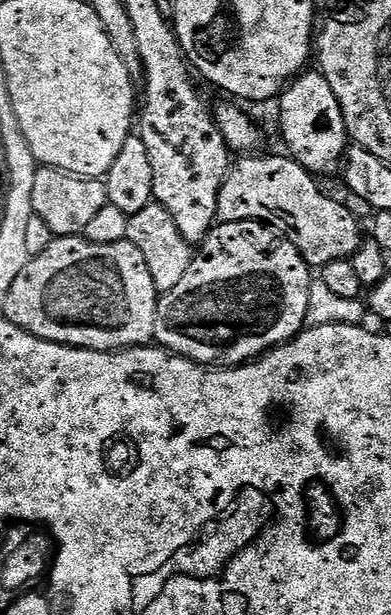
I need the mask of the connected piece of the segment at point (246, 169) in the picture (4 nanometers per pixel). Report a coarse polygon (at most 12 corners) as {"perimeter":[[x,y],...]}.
{"perimeter":[[290,155],[232,163],[218,219],[278,226],[308,265],[350,260],[361,220]]}

